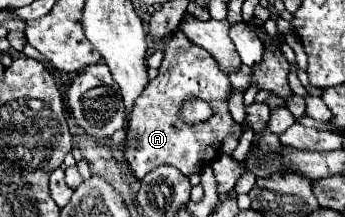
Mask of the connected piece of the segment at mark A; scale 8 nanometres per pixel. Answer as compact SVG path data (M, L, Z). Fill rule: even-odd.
M177 30L165 44L165 58L159 66L157 78L145 86L127 122L123 156L133 176L141 182L141 178L145 178L145 174L157 166L175 166L181 174L193 176L209 166L219 156L223 138L229 134L241 134L243 130L229 114L225 100L229 88L231 84L227 82L227 76L217 76L217 62L213 56L201 46L183 38L183 32ZM185 98L201 98L203 102L211 102L215 116L199 122L197 126L187 124L181 118L181 102L185 102Z

